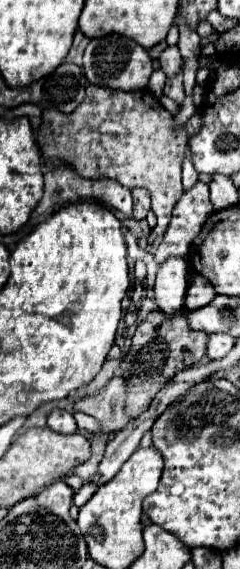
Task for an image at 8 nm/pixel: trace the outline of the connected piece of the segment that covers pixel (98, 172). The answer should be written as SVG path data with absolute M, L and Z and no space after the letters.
M88 85L84 101L74 113L64 115L60 111L44 111L44 123L38 131L38 145L42 155L70 163L76 173L86 179L100 179L106 175L128 189L148 189L152 197L152 211L158 217L154 235L164 235L174 201L178 201L184 191L180 167L186 141L190 133L198 129L198 115L194 115L178 135L172 133L172 127L172 115L160 105L160 101L156 101L150 89L116 91Z

